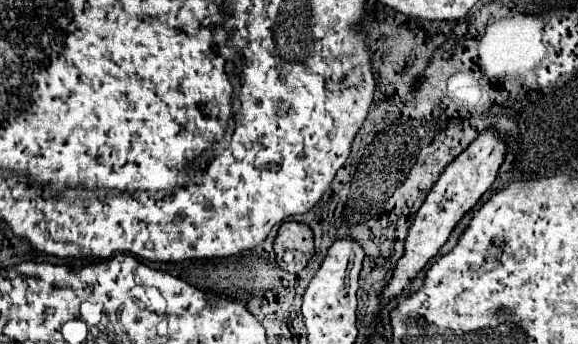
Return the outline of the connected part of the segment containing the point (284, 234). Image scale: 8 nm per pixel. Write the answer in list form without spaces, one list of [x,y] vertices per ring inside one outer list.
[[[296,221],[282,223],[274,243],[274,251],[276,251],[276,261],[284,271],[300,273],[314,255],[312,229]]]

